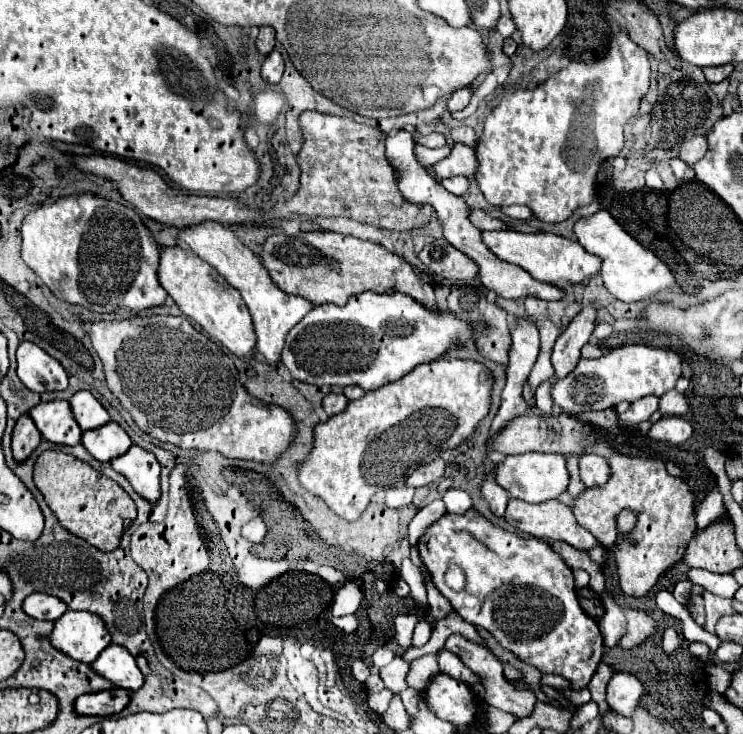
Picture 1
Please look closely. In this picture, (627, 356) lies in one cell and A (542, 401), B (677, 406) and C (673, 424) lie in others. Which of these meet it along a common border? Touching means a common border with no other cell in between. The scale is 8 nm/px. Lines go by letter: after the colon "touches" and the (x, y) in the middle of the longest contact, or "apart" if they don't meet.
A: touches (550, 397)
B: touches (666, 392)
C: apart

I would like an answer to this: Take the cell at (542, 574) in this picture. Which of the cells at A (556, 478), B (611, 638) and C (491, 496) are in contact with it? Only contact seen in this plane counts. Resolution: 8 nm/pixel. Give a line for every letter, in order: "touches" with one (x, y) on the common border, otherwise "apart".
A: apart
B: touches (601, 635)
C: apart

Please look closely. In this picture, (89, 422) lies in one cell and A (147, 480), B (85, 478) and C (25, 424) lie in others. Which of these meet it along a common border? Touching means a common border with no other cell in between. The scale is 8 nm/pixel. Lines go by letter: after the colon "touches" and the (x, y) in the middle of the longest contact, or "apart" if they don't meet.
A: apart
B: apart
C: apart

